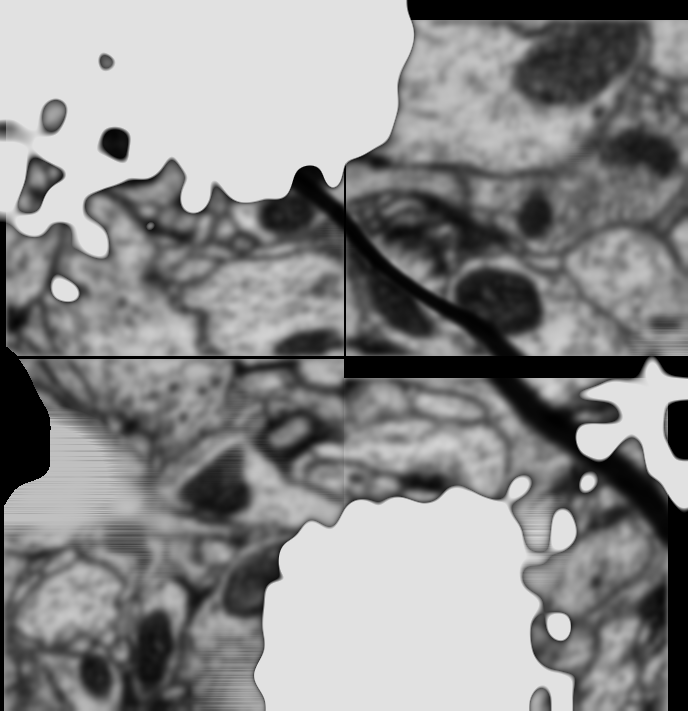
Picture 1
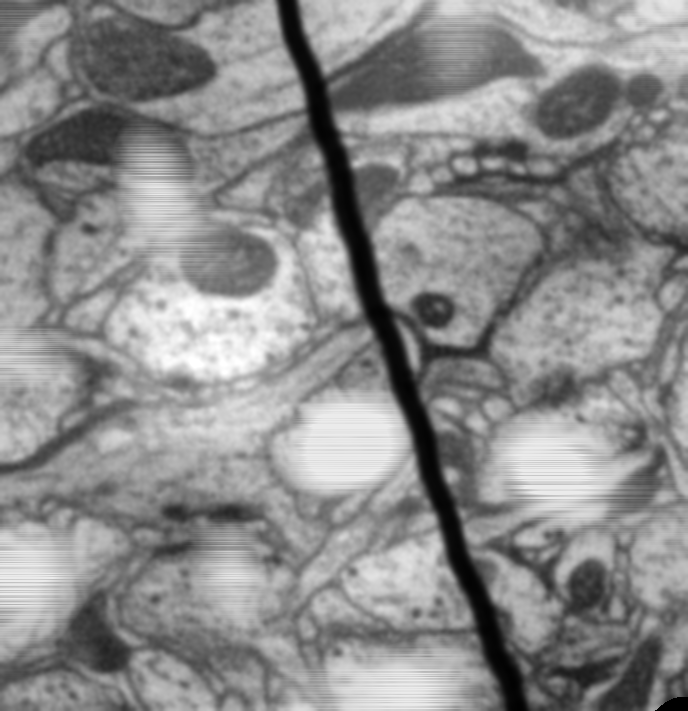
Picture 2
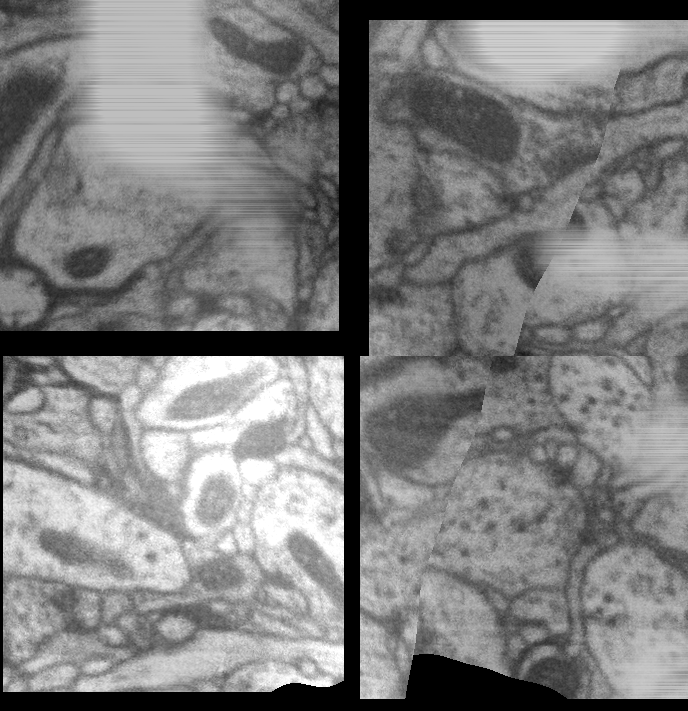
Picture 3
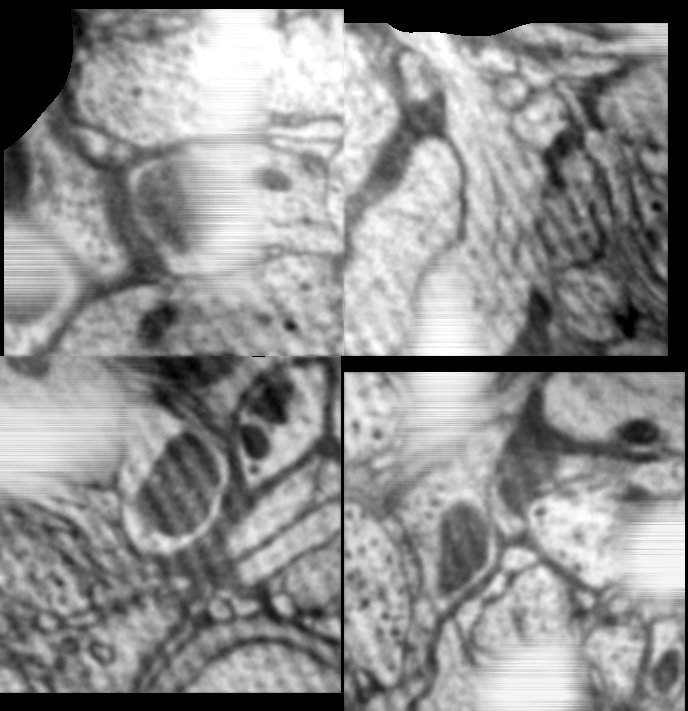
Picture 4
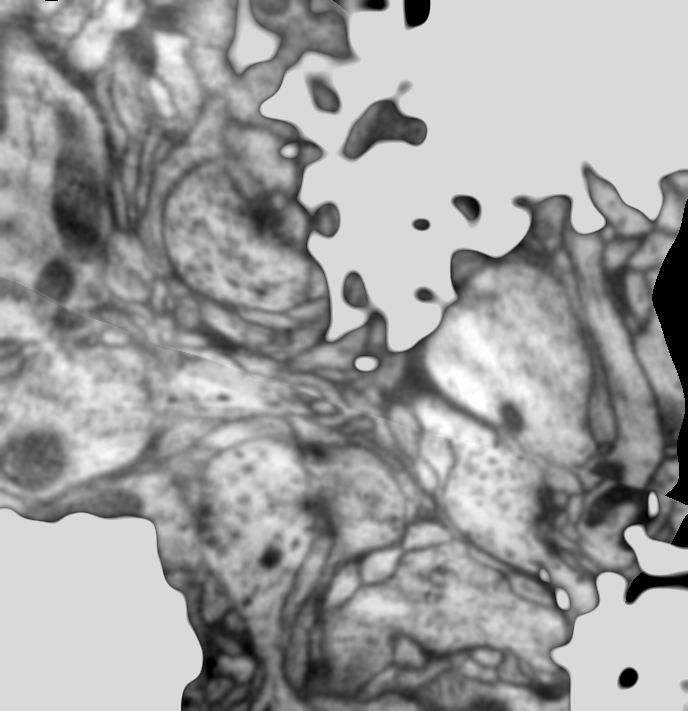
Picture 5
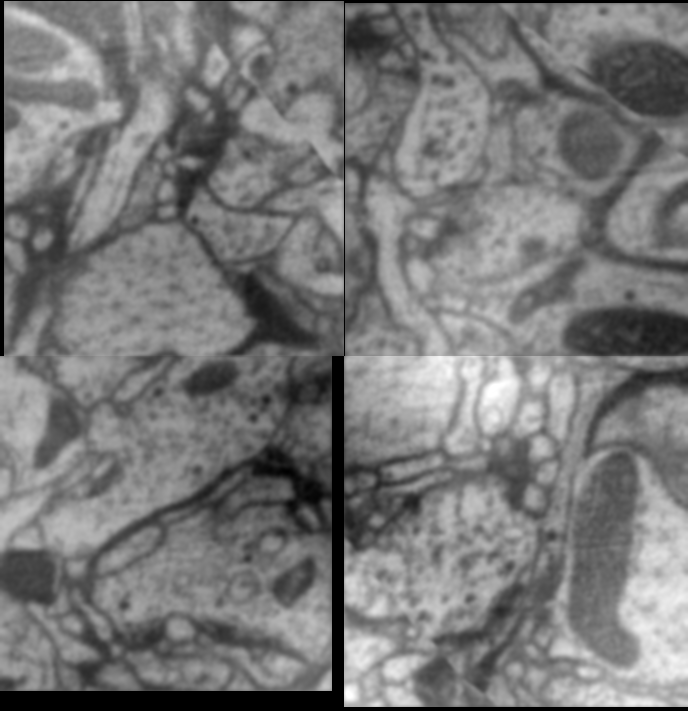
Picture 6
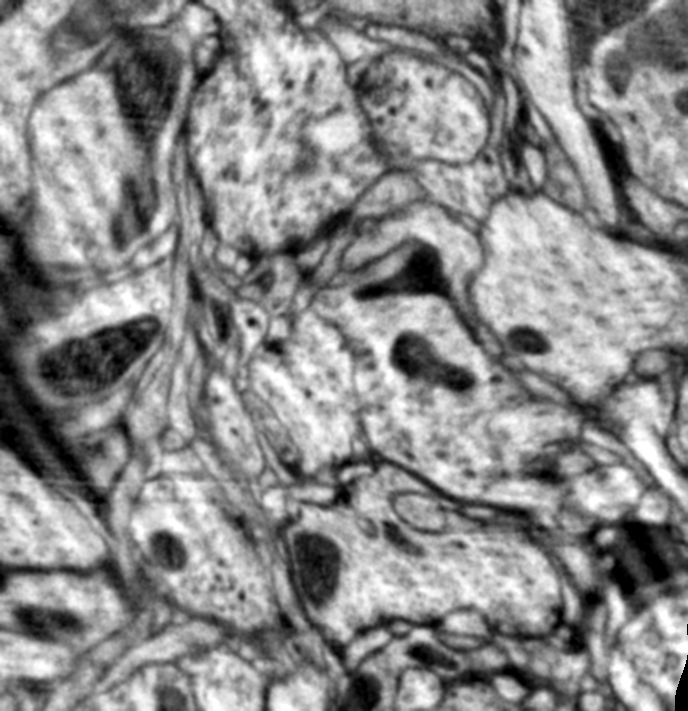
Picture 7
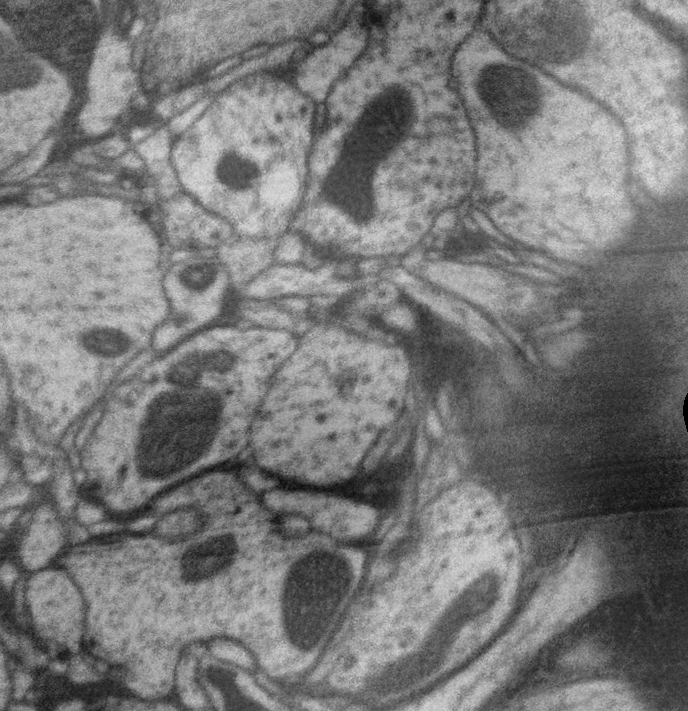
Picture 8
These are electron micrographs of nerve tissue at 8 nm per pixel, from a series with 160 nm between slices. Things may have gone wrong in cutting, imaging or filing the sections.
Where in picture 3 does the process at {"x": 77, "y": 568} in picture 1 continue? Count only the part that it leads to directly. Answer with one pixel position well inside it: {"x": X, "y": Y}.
{"x": 312, "y": 536}

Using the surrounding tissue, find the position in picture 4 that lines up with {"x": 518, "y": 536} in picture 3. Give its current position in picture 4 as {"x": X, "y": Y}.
{"x": 304, "y": 350}

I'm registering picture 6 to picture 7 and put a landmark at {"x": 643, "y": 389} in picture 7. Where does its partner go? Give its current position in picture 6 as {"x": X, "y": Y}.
{"x": 31, "y": 401}

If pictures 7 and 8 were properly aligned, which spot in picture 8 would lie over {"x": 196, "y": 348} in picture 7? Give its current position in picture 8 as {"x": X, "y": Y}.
{"x": 450, "y": 339}

